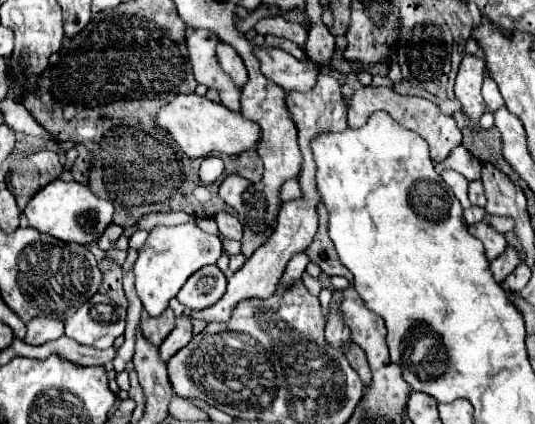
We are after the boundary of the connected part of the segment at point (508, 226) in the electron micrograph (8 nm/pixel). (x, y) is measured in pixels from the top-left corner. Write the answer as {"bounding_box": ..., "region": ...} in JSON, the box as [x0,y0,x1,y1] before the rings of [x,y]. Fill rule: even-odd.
{"bounding_box":[484,216,514,234],"region":[[[486,216],[484,218],[484,222],[488,222],[490,226],[494,226],[496,230],[500,230],[502,234],[506,234],[506,232],[510,232],[510,230],[514,230],[514,220],[512,218],[504,218],[504,216]]]}

